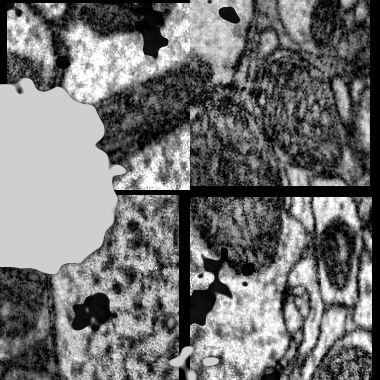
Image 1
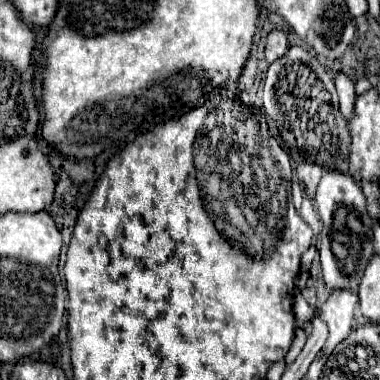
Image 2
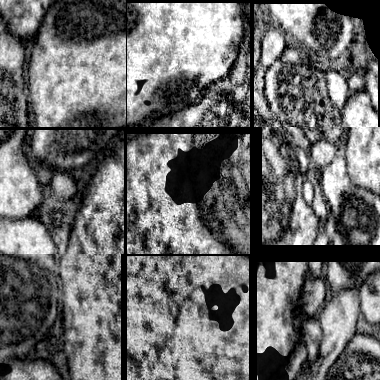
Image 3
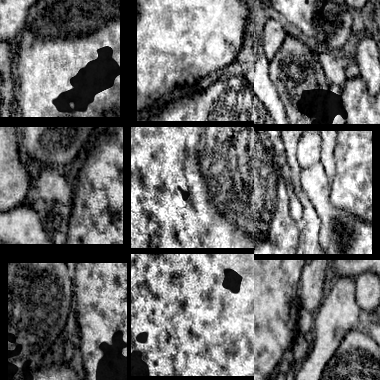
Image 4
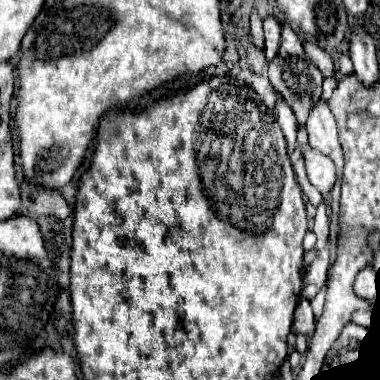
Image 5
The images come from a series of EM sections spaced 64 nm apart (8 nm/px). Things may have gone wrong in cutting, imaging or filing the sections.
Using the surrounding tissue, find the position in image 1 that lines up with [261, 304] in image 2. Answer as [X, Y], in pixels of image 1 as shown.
[253, 310]

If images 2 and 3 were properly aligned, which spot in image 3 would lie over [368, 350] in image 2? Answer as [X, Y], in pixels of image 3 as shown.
[371, 358]

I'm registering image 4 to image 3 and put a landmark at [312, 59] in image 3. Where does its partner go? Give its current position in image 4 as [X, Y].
[314, 53]

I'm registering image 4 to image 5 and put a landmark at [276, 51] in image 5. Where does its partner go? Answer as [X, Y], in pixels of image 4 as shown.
[276, 48]

